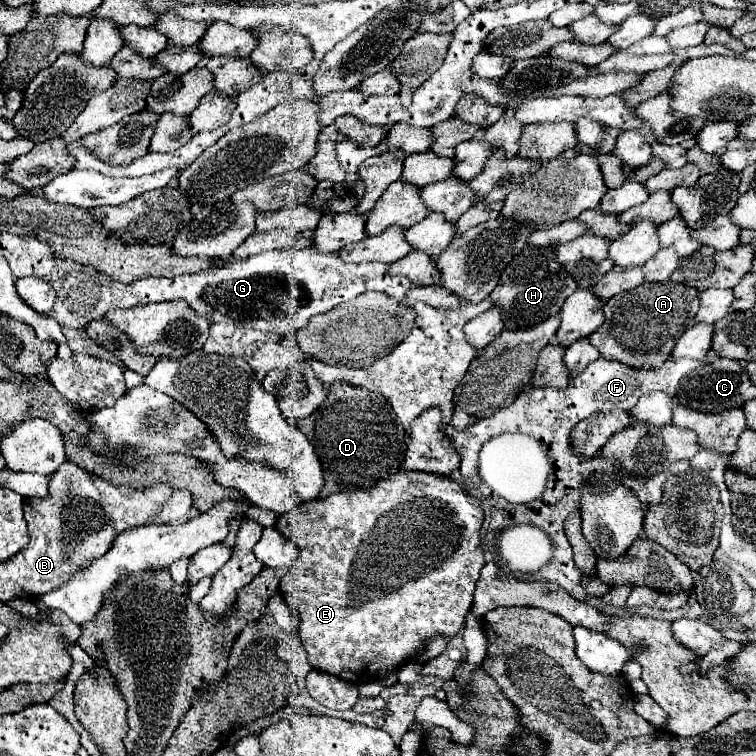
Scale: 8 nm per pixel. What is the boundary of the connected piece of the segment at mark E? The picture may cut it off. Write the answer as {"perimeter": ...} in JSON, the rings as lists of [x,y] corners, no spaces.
{"perimeter":[[[398,472],[398,474],[392,474],[388,480],[380,480],[368,490],[330,494],[328,498],[316,498],[312,502],[302,502],[290,512],[280,514],[276,520],[276,530],[282,532],[288,540],[292,540],[300,550],[300,556],[294,560],[294,564],[288,568],[288,572],[280,580],[280,592],[284,600],[288,602],[288,606],[300,618],[300,636],[308,652],[310,664],[316,670],[334,674],[342,680],[364,682],[366,678],[360,672],[396,670],[402,664],[406,664],[406,660],[412,658],[414,650],[424,640],[432,636],[440,634],[440,636],[454,638],[464,624],[464,616],[470,612],[470,606],[474,600],[474,586],[476,586],[476,580],[480,578],[482,566],[486,564],[484,550],[480,548],[482,522],[484,522],[484,510],[480,506],[480,500],[470,496],[460,486],[460,482],[452,480],[450,476],[432,476],[432,472]]]}

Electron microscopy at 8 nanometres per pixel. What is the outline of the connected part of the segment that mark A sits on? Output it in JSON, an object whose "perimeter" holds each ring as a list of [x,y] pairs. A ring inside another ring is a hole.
{"perimeter":[[[644,282],[634,290],[612,296],[604,304],[606,322],[588,338],[604,358],[618,360],[630,368],[660,368],[672,354],[676,340],[688,328],[690,316],[694,320],[700,308],[700,294],[696,288],[676,282]],[[622,322],[650,322],[650,324],[622,324]]]}

